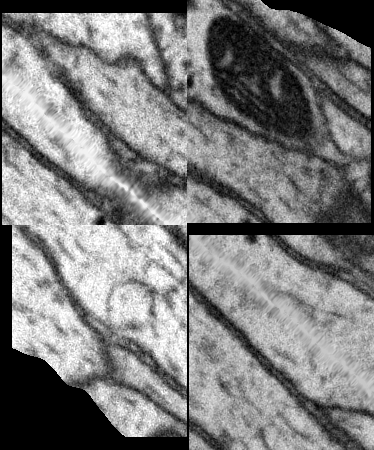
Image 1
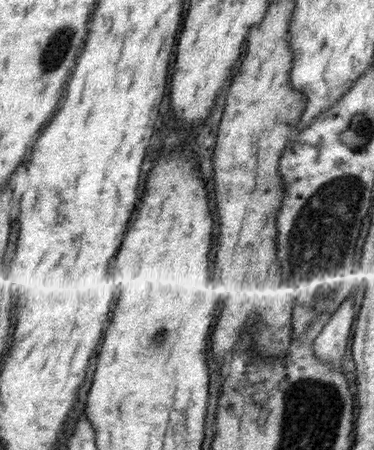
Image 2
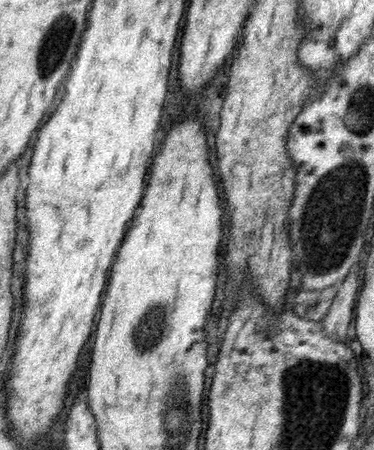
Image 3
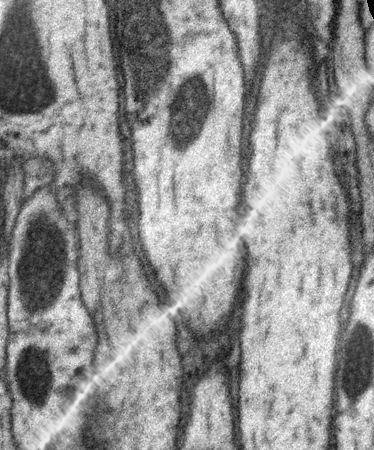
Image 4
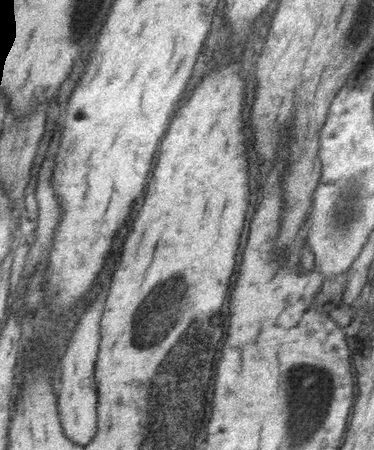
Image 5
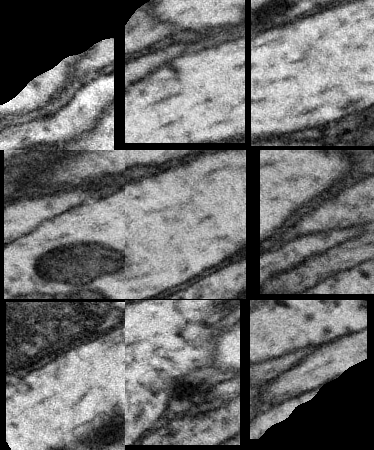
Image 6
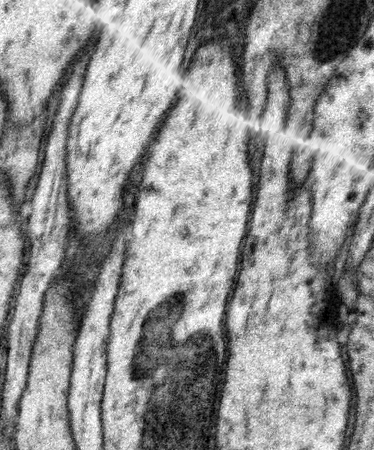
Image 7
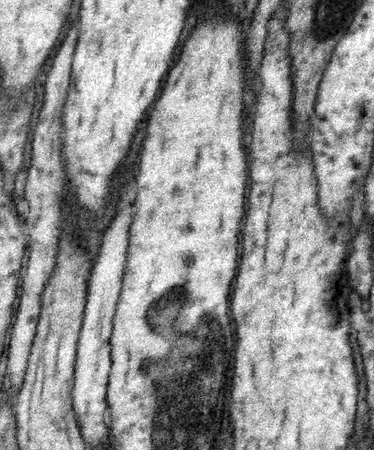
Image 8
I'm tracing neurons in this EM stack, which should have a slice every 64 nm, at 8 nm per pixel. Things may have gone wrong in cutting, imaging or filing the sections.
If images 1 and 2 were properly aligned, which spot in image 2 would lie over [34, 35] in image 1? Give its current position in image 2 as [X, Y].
[273, 10]

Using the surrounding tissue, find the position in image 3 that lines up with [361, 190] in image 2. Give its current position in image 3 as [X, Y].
[368, 174]

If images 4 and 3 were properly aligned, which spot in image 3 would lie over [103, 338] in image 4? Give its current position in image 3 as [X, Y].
[287, 126]

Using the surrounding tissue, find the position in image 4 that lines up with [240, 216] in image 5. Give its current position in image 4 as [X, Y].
[140, 229]

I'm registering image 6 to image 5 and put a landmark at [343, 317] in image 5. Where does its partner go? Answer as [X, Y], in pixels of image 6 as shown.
[175, 402]

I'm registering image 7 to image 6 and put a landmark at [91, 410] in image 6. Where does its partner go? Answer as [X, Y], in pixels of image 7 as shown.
[283, 414]

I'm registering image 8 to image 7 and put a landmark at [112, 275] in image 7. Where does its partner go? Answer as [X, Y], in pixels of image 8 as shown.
[111, 273]

